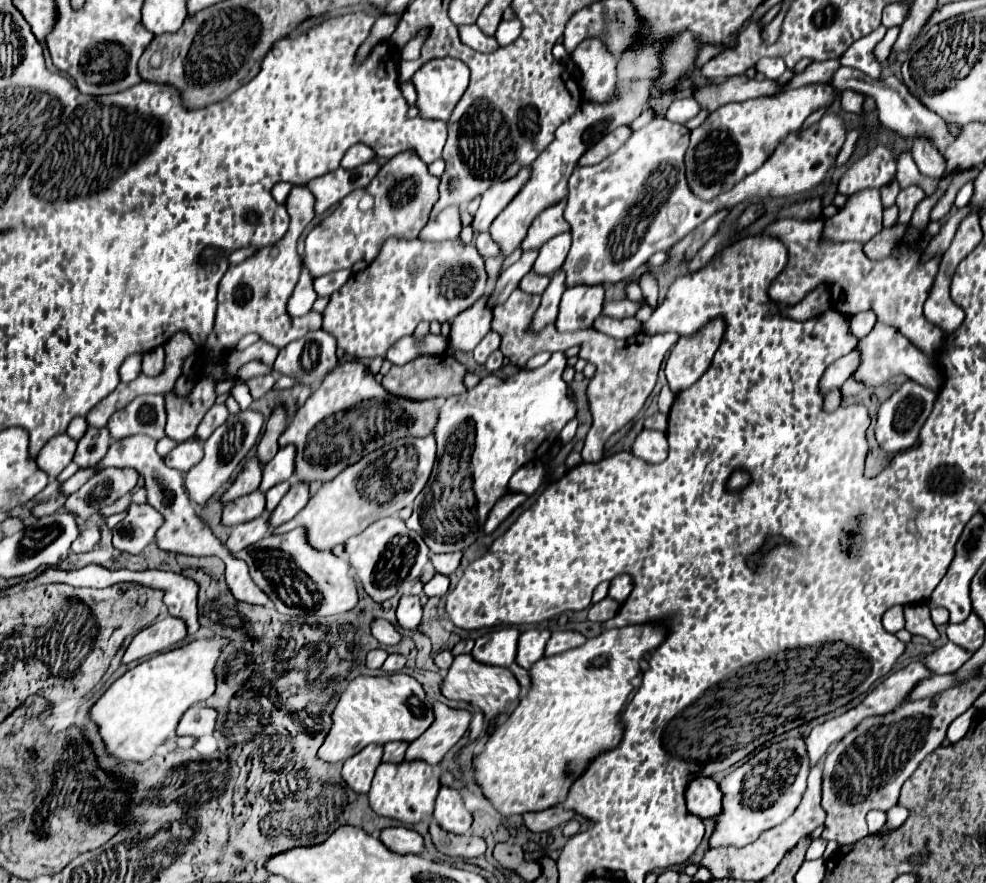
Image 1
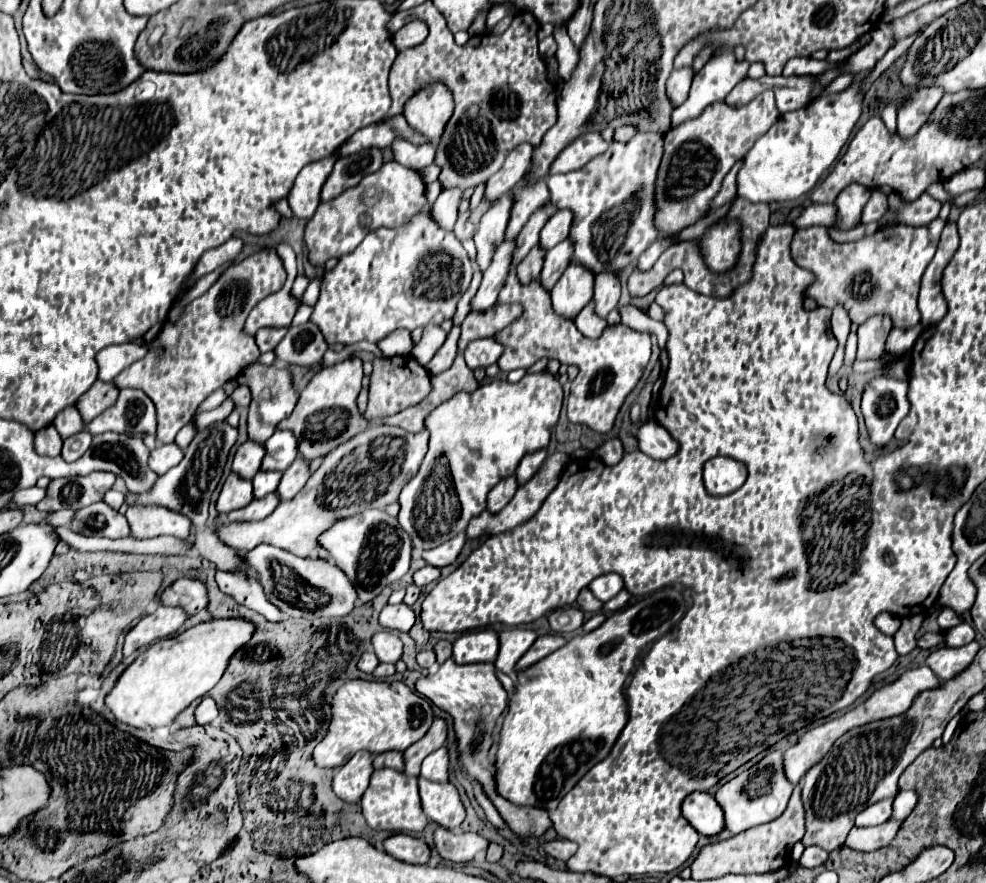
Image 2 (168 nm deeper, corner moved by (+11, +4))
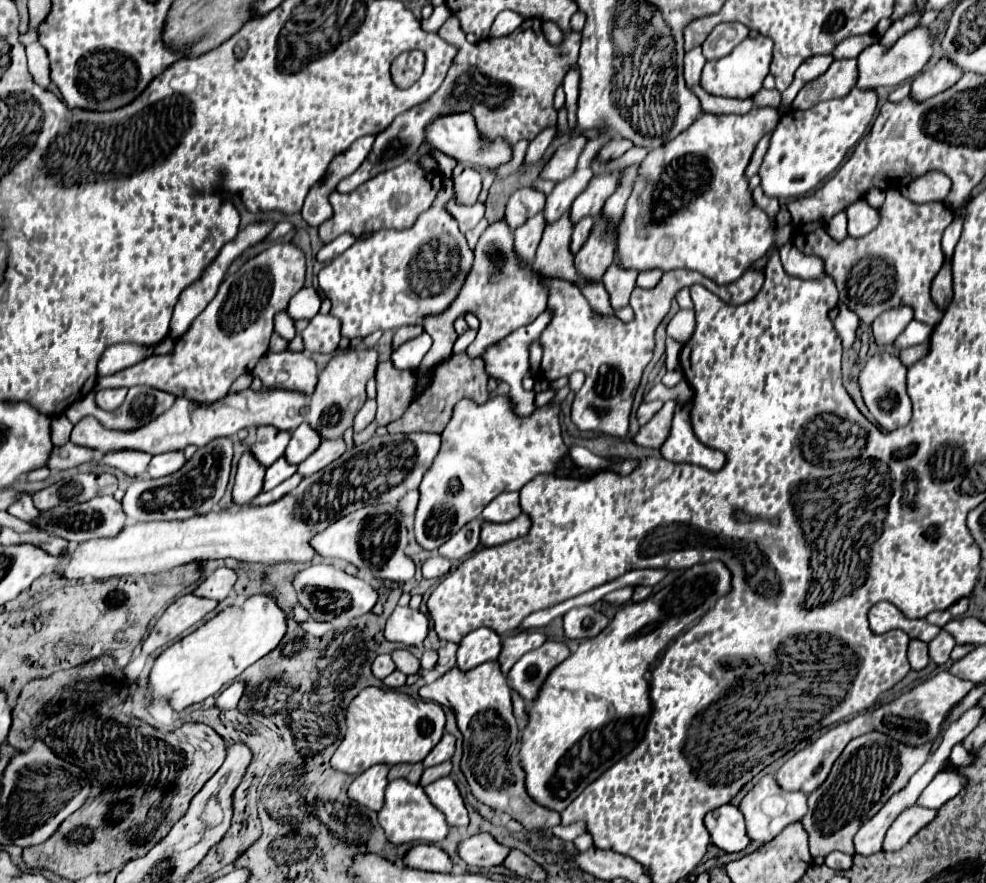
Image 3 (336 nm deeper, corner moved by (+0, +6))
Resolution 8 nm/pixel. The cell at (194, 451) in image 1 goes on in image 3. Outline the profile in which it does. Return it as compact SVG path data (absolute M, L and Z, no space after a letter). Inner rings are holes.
M171 451L171 453L163 453L163 455L155 455L149 463L149 477L165 477L171 475L175 471L179 471L185 463L185 455L183 451Z

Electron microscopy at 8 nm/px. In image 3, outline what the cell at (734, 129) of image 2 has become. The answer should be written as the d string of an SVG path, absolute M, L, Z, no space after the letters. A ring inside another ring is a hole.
M755 107L745 115L701 113L695 123L673 141L649 151L639 169L639 181L627 201L623 223L619 225L619 263L627 269L693 269L719 285L737 281L757 259L765 257L771 245L791 241L791 225L777 229L767 215L755 207L745 179L745 167L759 139L773 133L781 115L777 107Z

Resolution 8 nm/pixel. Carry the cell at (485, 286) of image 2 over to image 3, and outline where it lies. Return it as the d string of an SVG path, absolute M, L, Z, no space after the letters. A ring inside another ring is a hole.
M537 213L535 217L531 217L525 225L521 225L519 229L515 229L515 253L521 265L531 265L537 245L541 241L545 229L545 219L543 213Z

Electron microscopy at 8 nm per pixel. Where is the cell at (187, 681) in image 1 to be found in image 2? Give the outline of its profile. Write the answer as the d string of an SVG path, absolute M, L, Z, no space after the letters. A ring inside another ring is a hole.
M244 617L214 619L186 629L184 633L154 643L140 653L136 661L122 673L116 687L108 693L106 705L110 711L132 727L168 725L194 699L206 695L224 675L230 657L248 645L256 627Z

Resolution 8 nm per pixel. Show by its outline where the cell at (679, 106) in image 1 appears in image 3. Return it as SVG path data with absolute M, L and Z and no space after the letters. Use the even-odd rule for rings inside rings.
M695 47L693 51L685 53L685 81L687 81L689 89L699 85L703 65L705 65L705 57L701 53L701 47Z

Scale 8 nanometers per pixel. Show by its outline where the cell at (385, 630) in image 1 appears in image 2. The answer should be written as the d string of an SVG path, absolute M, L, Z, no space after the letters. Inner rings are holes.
M390 631L374 635L372 645L380 663L396 663L402 657L402 641Z

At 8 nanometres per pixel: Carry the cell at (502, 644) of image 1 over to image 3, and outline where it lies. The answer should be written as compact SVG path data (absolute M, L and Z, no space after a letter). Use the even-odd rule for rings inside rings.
M477 629L471 635L465 635L457 651L457 667L469 671L481 663L495 661L501 653L501 637L493 629Z

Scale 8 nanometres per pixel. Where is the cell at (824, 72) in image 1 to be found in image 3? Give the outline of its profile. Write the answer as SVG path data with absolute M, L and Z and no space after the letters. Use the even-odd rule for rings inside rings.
M915 27L915 29L907 31L889 51L885 51L885 47L881 43L873 43L873 45L865 47L857 57L859 87L861 89L893 87L899 81L905 81L907 77L913 77L915 73L919 73L923 69L923 65L929 61L929 57L931 57L931 37L929 37L929 29L925 29L925 27Z

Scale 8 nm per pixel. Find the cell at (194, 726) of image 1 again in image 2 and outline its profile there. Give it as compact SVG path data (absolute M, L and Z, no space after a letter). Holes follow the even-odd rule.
M204 697L196 709L196 723L198 725L206 725L206 723L212 723L214 719L218 717L218 707L216 707L216 701L212 697Z

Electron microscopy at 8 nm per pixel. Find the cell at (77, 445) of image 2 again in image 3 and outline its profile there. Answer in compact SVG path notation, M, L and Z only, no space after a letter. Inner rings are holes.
M67 443L63 447L55 447L51 453L51 461L49 467L51 469L71 469L77 467L81 463L93 461L95 459L95 449L83 449L81 445L75 443Z

